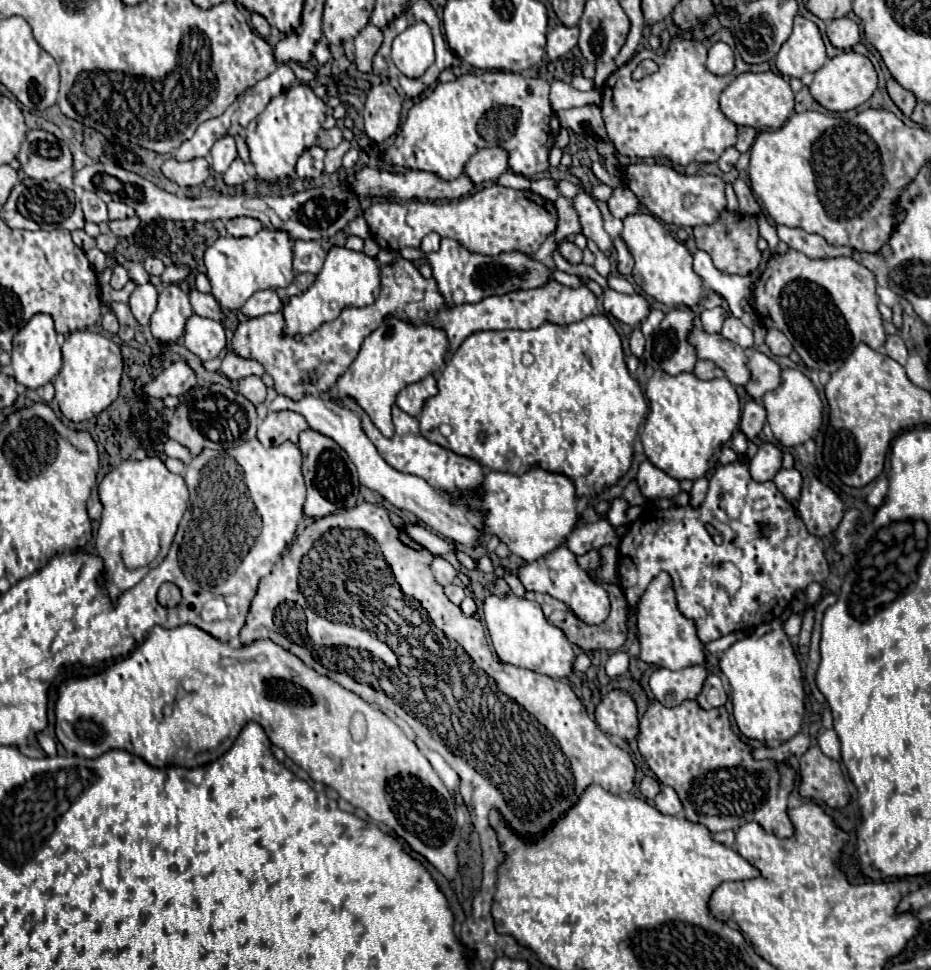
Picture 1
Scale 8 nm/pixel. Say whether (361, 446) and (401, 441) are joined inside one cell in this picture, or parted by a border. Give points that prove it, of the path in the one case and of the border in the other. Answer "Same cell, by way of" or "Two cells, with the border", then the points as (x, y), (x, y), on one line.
Two cells, with the border (361, 419), (368, 438), (374, 443), (380, 456), (392, 468), (398, 470)

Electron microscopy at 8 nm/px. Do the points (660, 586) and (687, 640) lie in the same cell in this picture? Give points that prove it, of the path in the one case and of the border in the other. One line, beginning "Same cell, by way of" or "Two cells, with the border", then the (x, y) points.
Same cell, by way of (661, 608), (687, 629)

